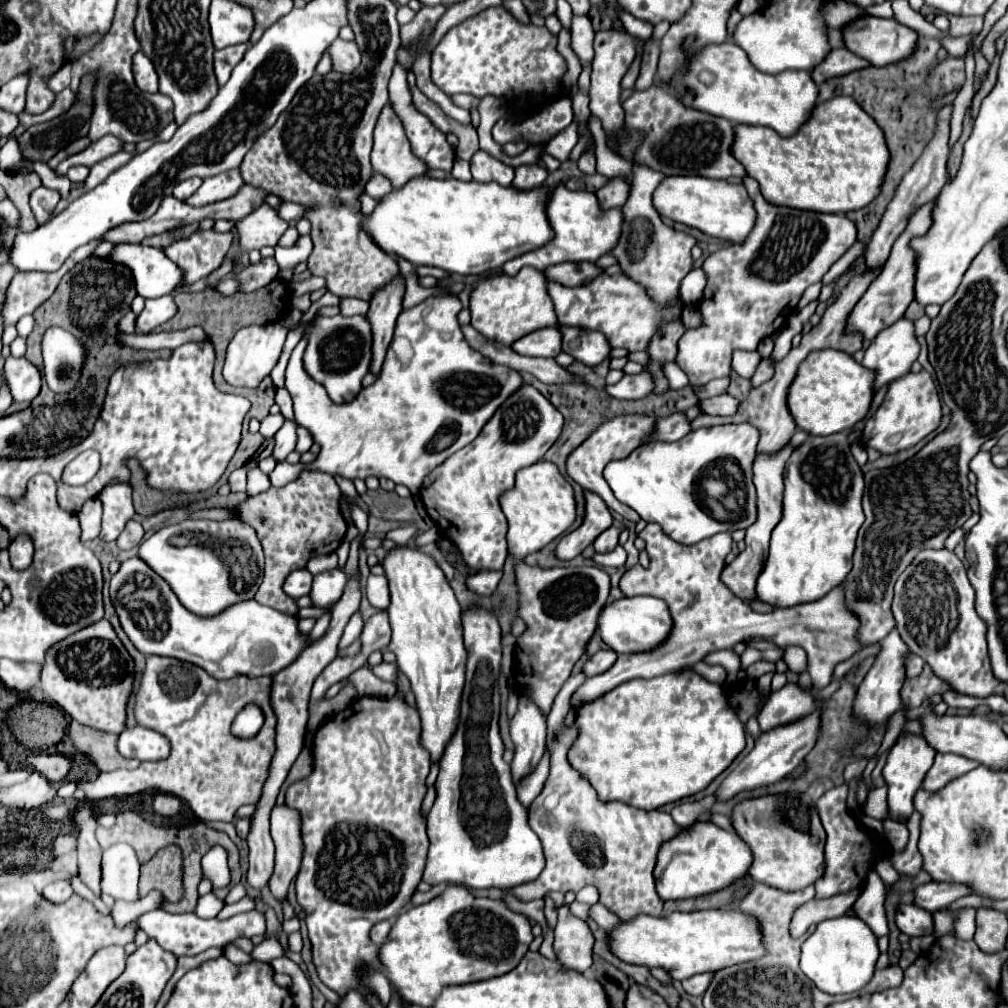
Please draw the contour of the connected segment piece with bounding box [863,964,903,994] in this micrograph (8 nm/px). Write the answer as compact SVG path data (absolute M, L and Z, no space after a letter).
M891 964L887 970L877 970L873 980L869 982L869 986L863 988L863 994L873 994L873 992L881 992L881 990L889 990L895 988L903 982L903 970L898 964Z

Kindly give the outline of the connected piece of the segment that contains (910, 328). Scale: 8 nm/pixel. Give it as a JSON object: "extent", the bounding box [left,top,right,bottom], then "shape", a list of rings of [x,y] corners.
{"extent":[861,316,921,388],"shape":[[[903,316],[893,328],[885,328],[885,332],[875,336],[861,364],[877,372],[875,388],[879,388],[905,376],[917,360],[919,350],[921,346],[915,338],[915,324]]]}

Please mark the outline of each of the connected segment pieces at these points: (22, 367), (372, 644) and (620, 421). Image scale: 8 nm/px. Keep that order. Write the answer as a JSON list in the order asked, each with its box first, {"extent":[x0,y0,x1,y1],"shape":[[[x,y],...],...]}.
[{"extent":[5,358,41,402],"shape":[[[7,358],[5,378],[17,402],[31,402],[41,390],[41,372],[27,358]]]},{"extent":[361,610,391,658],"shape":[[[385,610],[373,614],[361,632],[361,642],[363,642],[363,658],[367,658],[371,652],[381,650],[385,646],[389,646],[391,640],[391,626],[389,626],[389,614]]]},{"extent":[567,416,653,522],"shape":[[[617,416],[617,420],[605,420],[605,424],[601,424],[601,428],[597,428],[597,432],[593,432],[593,436],[589,436],[589,440],[585,440],[581,446],[577,446],[577,450],[573,450],[567,458],[567,474],[577,482],[581,484],[583,488],[587,490],[593,490],[597,492],[611,510],[619,512],[623,518],[627,520],[633,520],[633,522],[639,522],[639,514],[621,504],[615,494],[611,492],[609,484],[605,482],[603,478],[603,468],[611,462],[611,460],[617,460],[617,458],[625,458],[629,456],[635,448],[639,448],[645,438],[649,436],[649,432],[653,430],[653,418],[651,416]]]}]

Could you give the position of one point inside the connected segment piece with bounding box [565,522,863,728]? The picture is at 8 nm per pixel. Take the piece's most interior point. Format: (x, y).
(708, 617)

